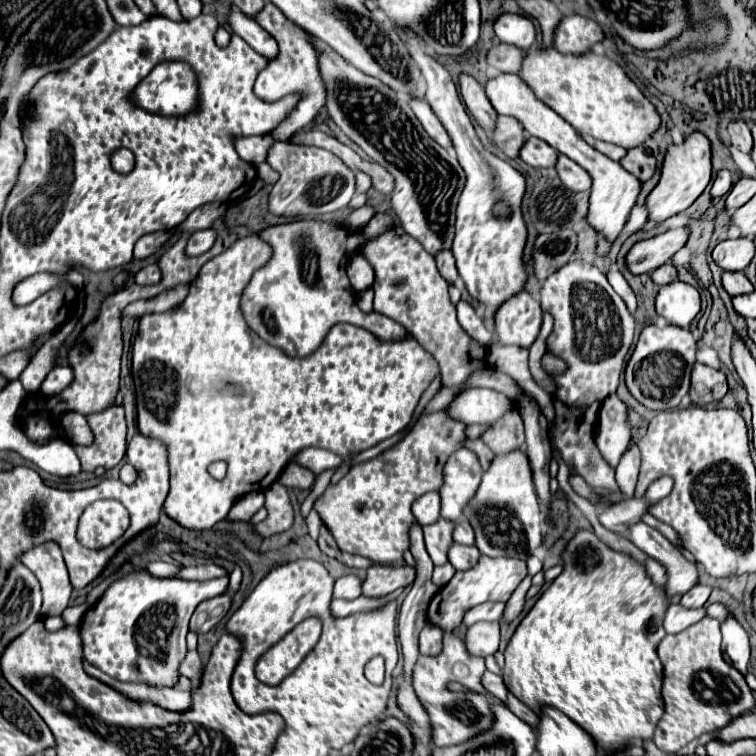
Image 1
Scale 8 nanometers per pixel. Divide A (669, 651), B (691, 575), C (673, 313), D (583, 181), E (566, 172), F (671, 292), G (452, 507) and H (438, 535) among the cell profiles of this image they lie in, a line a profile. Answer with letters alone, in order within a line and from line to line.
A
B
C F
D E
G
H

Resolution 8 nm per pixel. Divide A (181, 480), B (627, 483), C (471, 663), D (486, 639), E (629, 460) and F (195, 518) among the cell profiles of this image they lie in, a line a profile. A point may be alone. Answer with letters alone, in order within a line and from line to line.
A F
B E
C
D

